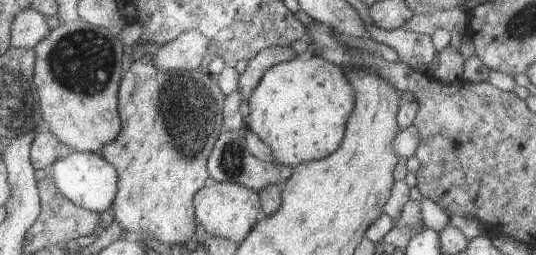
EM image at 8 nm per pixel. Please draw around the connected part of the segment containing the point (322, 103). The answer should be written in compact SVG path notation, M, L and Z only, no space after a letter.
M295 56L269 67L249 94L245 128L251 130L271 150L273 162L290 169L301 162L315 161L333 153L344 136L345 122L354 104L354 91L342 69L319 56Z

